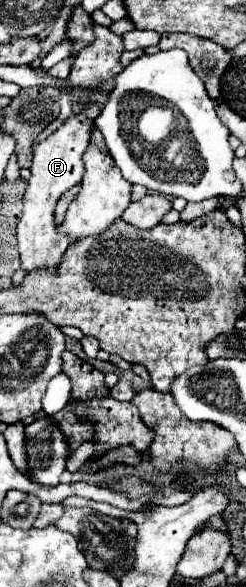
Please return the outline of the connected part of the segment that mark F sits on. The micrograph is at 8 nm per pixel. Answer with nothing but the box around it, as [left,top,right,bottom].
[18,104,102,274]

